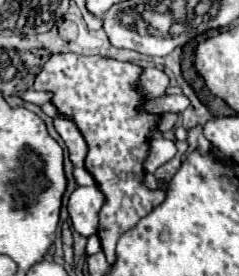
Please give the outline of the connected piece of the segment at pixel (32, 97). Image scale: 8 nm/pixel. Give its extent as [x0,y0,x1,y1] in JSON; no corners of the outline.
[21,89,53,105]

